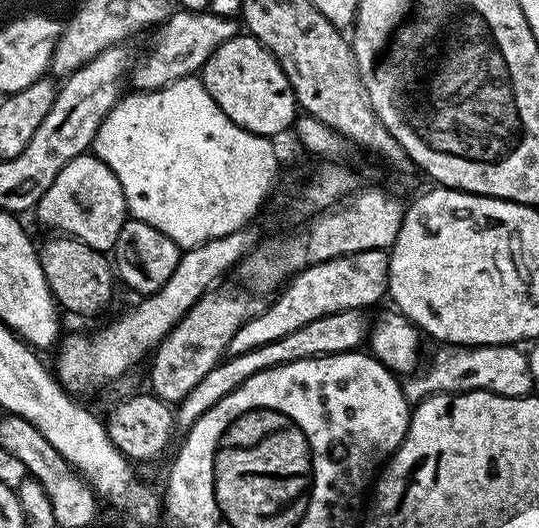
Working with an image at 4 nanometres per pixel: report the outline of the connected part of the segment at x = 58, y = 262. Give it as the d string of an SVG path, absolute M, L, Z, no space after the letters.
M50 235L46 242L41 242L38 249L38 258L42 264L42 270L46 276L46 282L50 293L63 310L70 313L98 313L114 297L114 285L116 286L116 273L112 268L112 261L101 249L93 249L88 243L79 241L78 238L69 235Z

